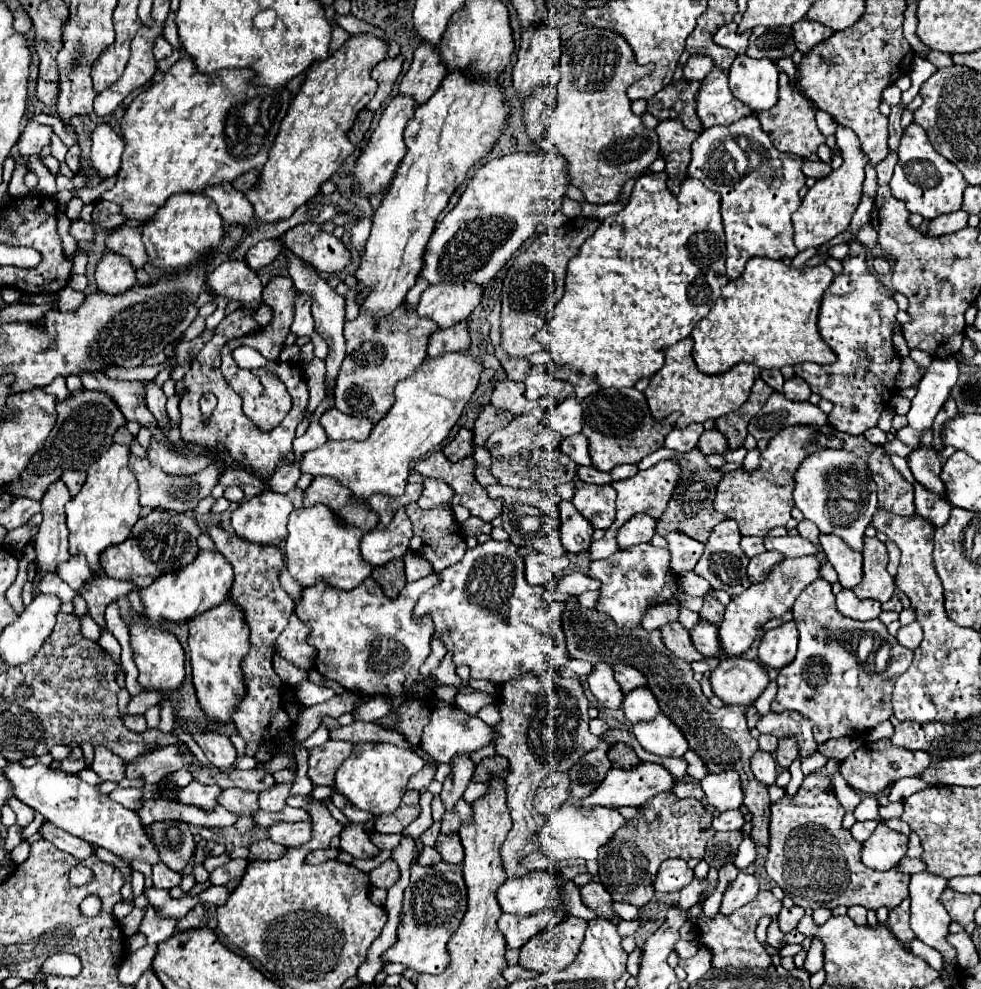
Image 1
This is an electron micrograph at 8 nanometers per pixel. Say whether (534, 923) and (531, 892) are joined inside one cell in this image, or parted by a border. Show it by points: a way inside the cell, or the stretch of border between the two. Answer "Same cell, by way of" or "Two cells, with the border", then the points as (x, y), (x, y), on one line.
Two cells, with the border (504, 912), (514, 916), (528, 917), (548, 908), (555, 908), (559, 915), (562, 915), (564, 918)

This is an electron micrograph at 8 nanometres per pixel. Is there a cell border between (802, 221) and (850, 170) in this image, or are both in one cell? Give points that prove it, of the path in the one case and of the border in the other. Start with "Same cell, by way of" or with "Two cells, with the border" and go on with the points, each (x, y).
Same cell, by way of (802, 220), (821, 217), (841, 198)

